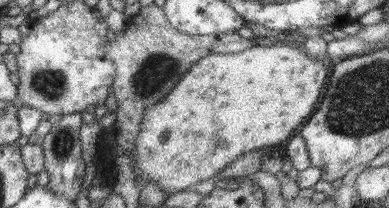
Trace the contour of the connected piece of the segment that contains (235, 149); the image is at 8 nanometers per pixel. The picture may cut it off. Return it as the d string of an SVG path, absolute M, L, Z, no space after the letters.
M299 42L255 45L238 53L210 54L199 59L165 98L144 110L142 127L136 137L136 165L140 176L162 188L162 192L182 192L217 177L240 155L275 146L294 138L314 113L328 79L327 63L307 56Z

